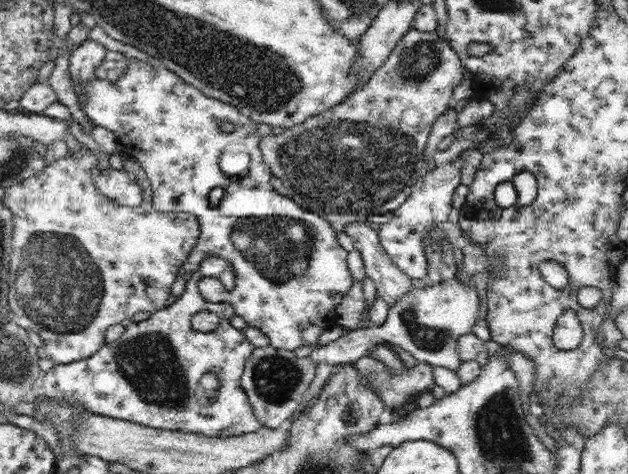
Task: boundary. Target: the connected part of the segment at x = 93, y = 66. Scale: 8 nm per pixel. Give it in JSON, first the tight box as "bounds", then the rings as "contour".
{"bounds":[69,39,107,118],"contour":[[[86,39],[83,45],[72,52],[69,57],[72,87],[76,97],[78,97],[80,111],[85,113],[84,117],[89,118],[87,107],[90,105],[90,91],[87,91],[87,87],[90,87],[92,82],[99,79],[99,69],[106,54],[107,49],[104,48],[104,45]]]}

